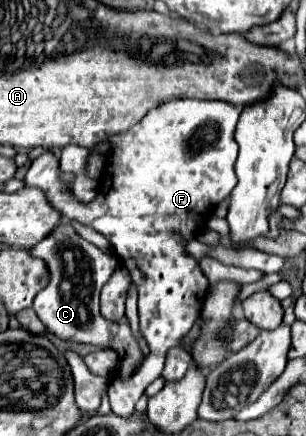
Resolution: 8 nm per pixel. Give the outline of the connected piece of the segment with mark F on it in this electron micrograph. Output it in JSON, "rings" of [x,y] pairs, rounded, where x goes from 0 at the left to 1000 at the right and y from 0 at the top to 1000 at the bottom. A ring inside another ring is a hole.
{"rings":[[[569,227],[503,245],[451,287],[353,314],[353,411],[327,415],[320,447],[288,470],[216,452],[170,346],[111,365],[78,406],[85,429],[131,429],[216,507],[248,502],[333,534],[451,658],[458,764],[490,810],[438,865],[366,874],[353,888],[359,933],[399,961],[438,956],[444,920],[529,856],[542,805],[588,796],[654,727],[686,649],[647,599],[608,580],[608,562],[771,424],[765,296],[778,268],[784,250],[739,232]]]}

